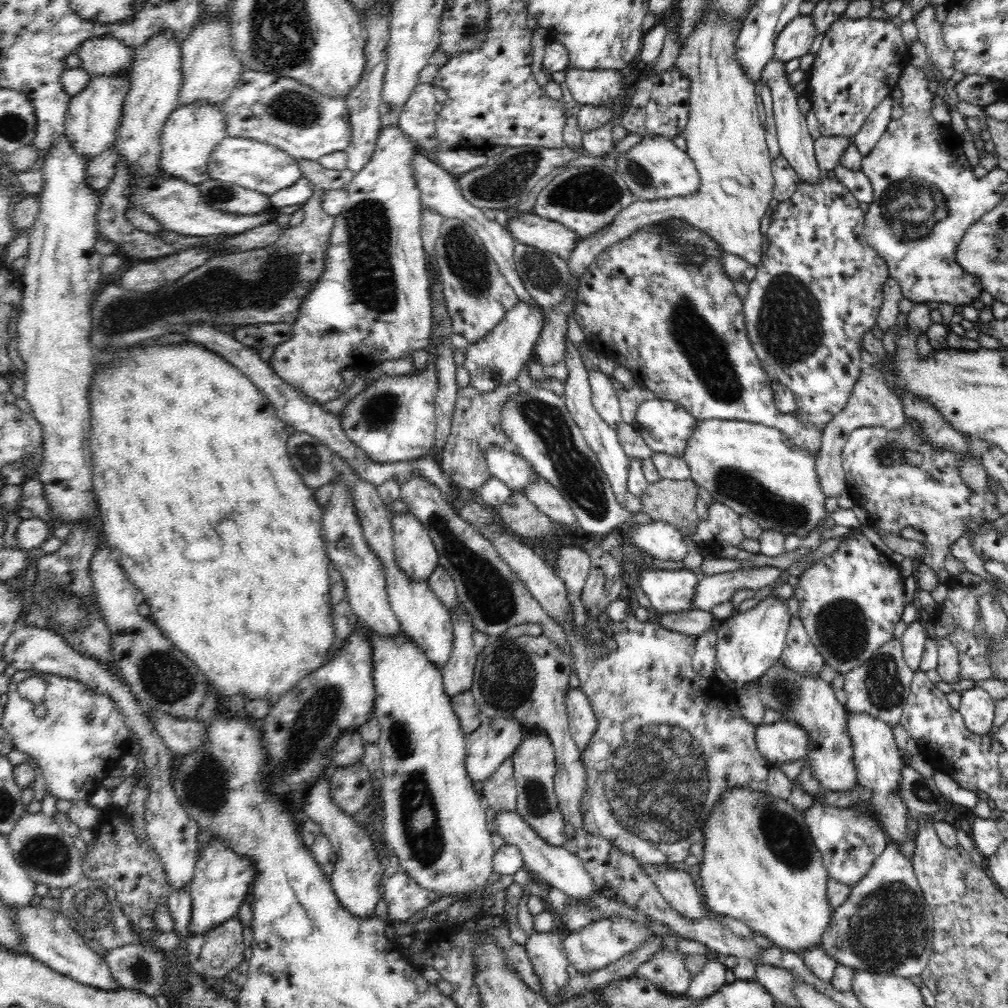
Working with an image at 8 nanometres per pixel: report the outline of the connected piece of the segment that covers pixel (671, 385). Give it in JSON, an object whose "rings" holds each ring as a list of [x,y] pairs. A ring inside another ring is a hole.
{"rings":[[[666,219],[665,226],[667,229],[647,227],[633,232],[628,238],[608,246],[584,271],[575,312],[587,346],[597,354],[604,353],[612,358],[614,364],[634,370],[638,383],[652,390],[656,397],[683,406],[694,420],[740,420],[775,428],[794,447],[818,459],[823,446],[823,428],[804,423],[796,411],[778,411],[773,382],[748,339],[744,299],[738,295],[734,281],[724,269],[724,251],[719,242],[684,219]],[[689,255],[700,255],[703,261],[696,264]]]}

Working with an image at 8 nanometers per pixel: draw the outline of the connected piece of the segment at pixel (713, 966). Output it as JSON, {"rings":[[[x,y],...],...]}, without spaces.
{"rings":[[[709,955],[709,959],[704,965],[702,972],[693,976],[686,992],[687,996],[696,1000],[696,998],[706,998],[706,996],[714,994],[716,990],[720,990],[721,986],[726,984],[726,974],[728,971],[724,962]]]}

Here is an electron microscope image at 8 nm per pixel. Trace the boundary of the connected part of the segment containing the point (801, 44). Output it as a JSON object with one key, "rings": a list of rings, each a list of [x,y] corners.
{"rings":[[[799,15],[790,21],[776,40],[774,57],[793,66],[801,56],[809,54],[817,37],[814,22],[810,15]]]}

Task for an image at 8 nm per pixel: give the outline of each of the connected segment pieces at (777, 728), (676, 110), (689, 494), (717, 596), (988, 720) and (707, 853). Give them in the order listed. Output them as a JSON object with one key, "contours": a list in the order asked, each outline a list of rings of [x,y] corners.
{"contours":[[[[783,722],[755,726],[758,752],[770,765],[779,765],[806,758],[808,735],[796,723]]],[[[673,69],[655,80],[636,82],[631,89],[622,120],[619,124],[632,134],[664,135],[673,139],[677,134],[682,134],[688,119],[688,79],[681,72]]],[[[661,479],[649,483],[637,498],[646,517],[654,522],[672,524],[682,535],[690,535],[696,532],[699,521],[694,506],[697,495],[696,484],[692,480],[677,482]]],[[[768,566],[752,570],[736,570],[713,575],[703,575],[694,586],[691,609],[711,611],[714,606],[729,601],[739,590],[756,592],[778,580],[780,569]]],[[[974,687],[961,692],[961,705],[958,711],[965,728],[976,736],[987,736],[994,729],[994,704],[984,689]]],[[[726,787],[712,805],[712,810],[709,810],[709,815],[705,818],[701,829],[704,843],[702,861],[700,861],[700,880],[702,880],[701,886],[705,901],[707,902],[707,906],[709,906],[708,911],[712,916],[719,917],[726,915],[727,917],[741,920],[756,934],[768,937],[770,941],[777,943],[780,948],[791,950],[791,952],[797,955],[802,950],[806,950],[808,946],[820,946],[822,934],[828,928],[829,916],[832,912],[826,902],[826,885],[829,876],[827,875],[827,870],[823,868],[822,855],[813,843],[803,813],[798,811],[794,804],[788,799],[774,798],[765,792],[754,792],[754,790],[748,787]]]]}

